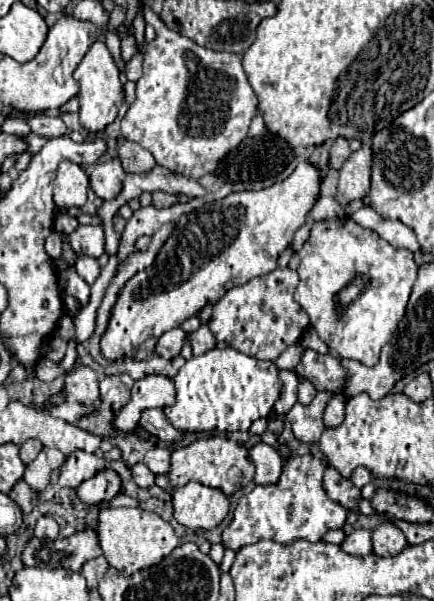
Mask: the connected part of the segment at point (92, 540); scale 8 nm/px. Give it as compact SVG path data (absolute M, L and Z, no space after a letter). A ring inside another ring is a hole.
M80 530L62 540L36 540L30 538L22 552L24 566L36 568L68 568L80 570L84 562L100 556L100 544L96 530Z

